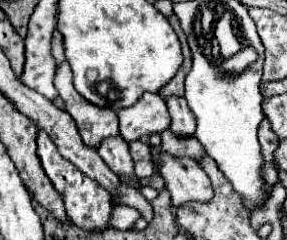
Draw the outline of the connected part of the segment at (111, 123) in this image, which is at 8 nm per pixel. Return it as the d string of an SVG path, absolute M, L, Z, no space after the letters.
M63 62L57 68L55 88L59 92L59 98L65 102L65 112L75 120L85 146L97 150L97 146L105 138L119 136L117 114L113 110L103 110L99 106L85 102L85 98L81 98L75 92L73 80L71 80L71 70L69 70L67 62Z

